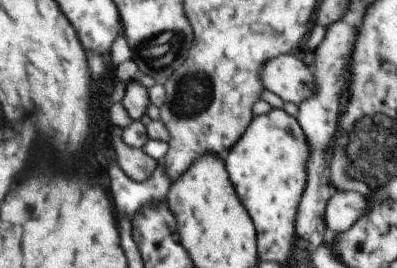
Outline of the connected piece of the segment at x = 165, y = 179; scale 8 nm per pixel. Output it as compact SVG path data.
M165 159L159 161L155 173L145 183L129 179L117 161L111 165L111 177L111 191L115 203L121 213L129 213L131 217L135 217L135 213L145 205L150 206L155 202L167 200L173 183Z

